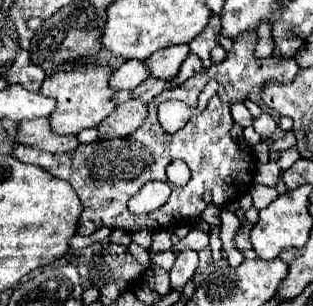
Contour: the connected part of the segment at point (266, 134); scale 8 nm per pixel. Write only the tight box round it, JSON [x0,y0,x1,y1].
[253,113,277,141]

